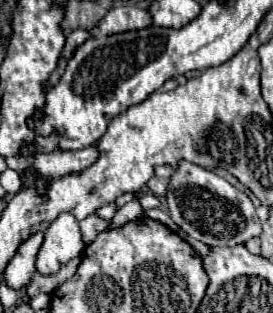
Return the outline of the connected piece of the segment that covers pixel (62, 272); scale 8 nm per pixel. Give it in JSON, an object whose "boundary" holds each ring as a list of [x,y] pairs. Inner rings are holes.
{"boundary":[[[75,257],[71,263],[67,263],[67,265],[63,265],[63,269],[59,269],[59,271],[54,275],[43,276],[38,271],[35,271],[32,275],[30,283],[27,285],[27,295],[29,297],[34,297],[39,293],[47,293],[51,295],[55,289],[58,289],[65,279],[69,279],[75,271],[77,271],[77,267],[79,267],[79,257]]]}

